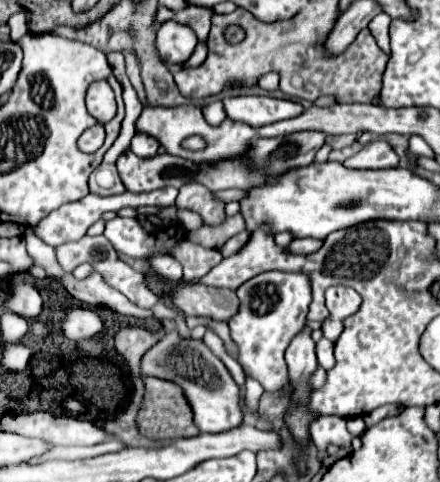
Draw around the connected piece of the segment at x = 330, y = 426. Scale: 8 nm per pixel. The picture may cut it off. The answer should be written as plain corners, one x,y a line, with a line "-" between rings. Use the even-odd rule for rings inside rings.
318,417
310,425
310,435
320,449
320,459
326,457
326,445
332,443
336,447
344,445
348,451
352,451
350,441
352,435
346,429
346,419
342,417

